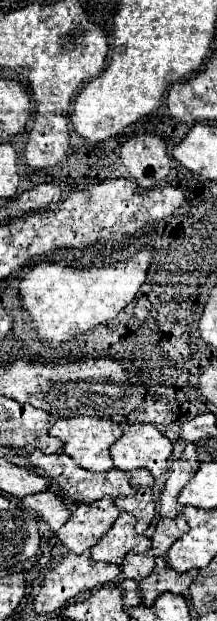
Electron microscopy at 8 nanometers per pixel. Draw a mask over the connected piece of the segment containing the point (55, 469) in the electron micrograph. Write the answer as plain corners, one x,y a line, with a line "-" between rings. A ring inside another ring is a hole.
30,452
26,458
30,460
30,466
34,470
40,470
42,476
46,476
48,480
54,482
58,486
58,490
62,492
62,496
66,500
70,500
72,504
90,504
94,500
100,500
102,496
118,498
118,496
132,496
134,494
134,488
128,484
128,480
130,480
128,472
122,472
116,468
112,468
110,472
90,472
84,468
78,468
78,464
66,454

